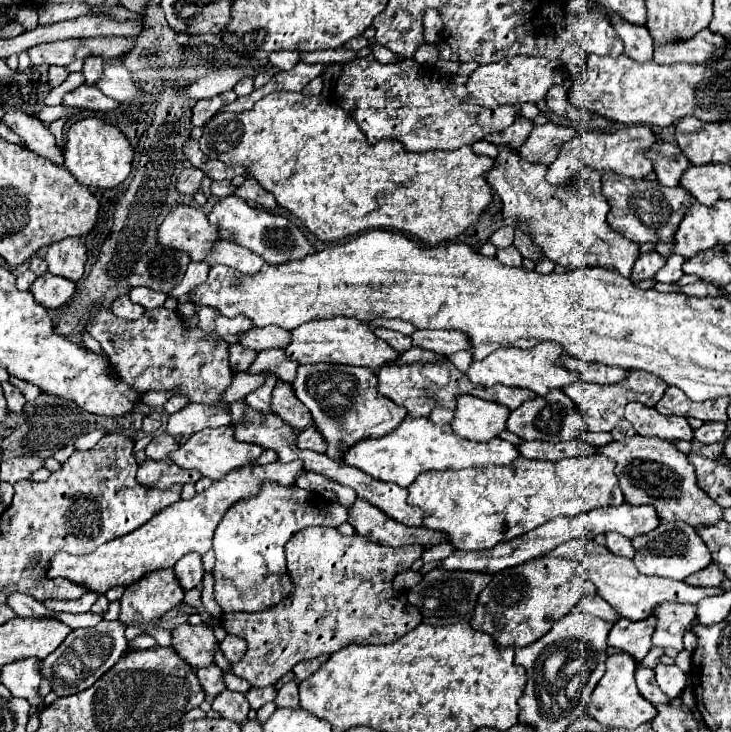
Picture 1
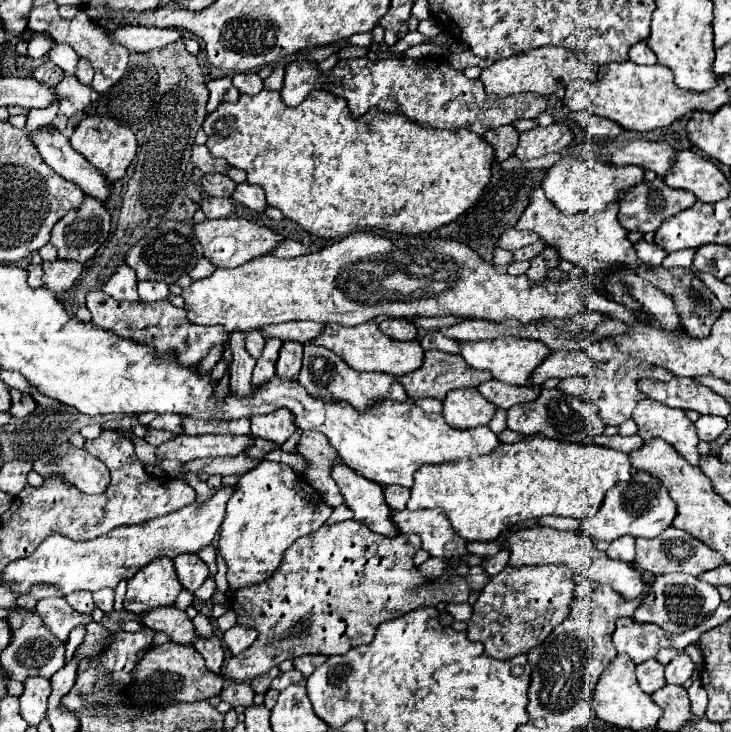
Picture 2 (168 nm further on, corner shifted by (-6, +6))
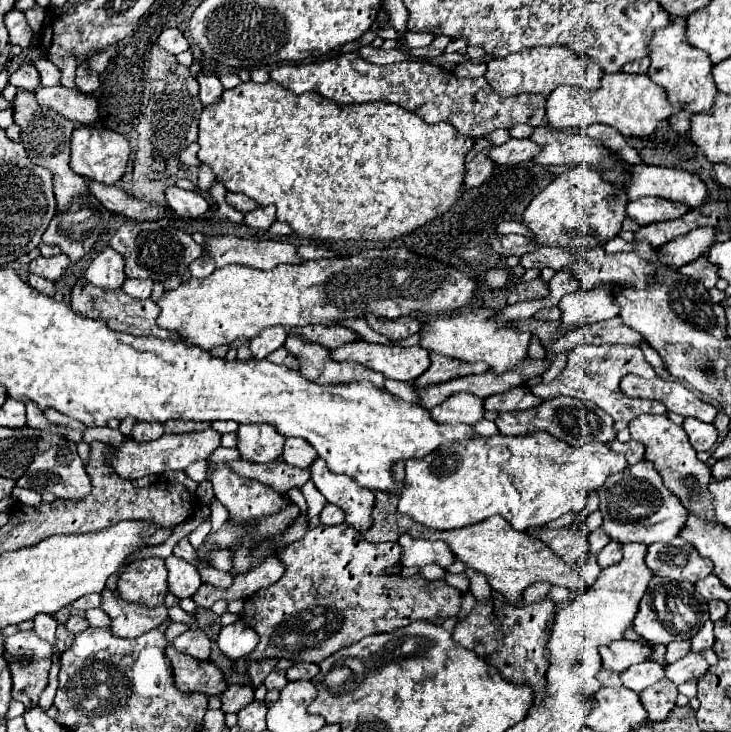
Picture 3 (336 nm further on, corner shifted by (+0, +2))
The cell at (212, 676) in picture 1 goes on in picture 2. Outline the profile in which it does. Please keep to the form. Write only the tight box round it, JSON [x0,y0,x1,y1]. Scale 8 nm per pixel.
[194,635,224,673]

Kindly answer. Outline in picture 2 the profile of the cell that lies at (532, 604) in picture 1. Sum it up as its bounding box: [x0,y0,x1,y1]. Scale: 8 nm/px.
[468,565,574,659]

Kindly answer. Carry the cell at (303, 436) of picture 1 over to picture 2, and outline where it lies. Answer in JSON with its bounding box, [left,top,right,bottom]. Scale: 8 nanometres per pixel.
[296,431,344,507]

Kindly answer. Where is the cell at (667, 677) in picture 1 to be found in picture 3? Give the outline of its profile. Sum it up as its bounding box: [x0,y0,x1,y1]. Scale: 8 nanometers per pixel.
[666,653,708,685]

